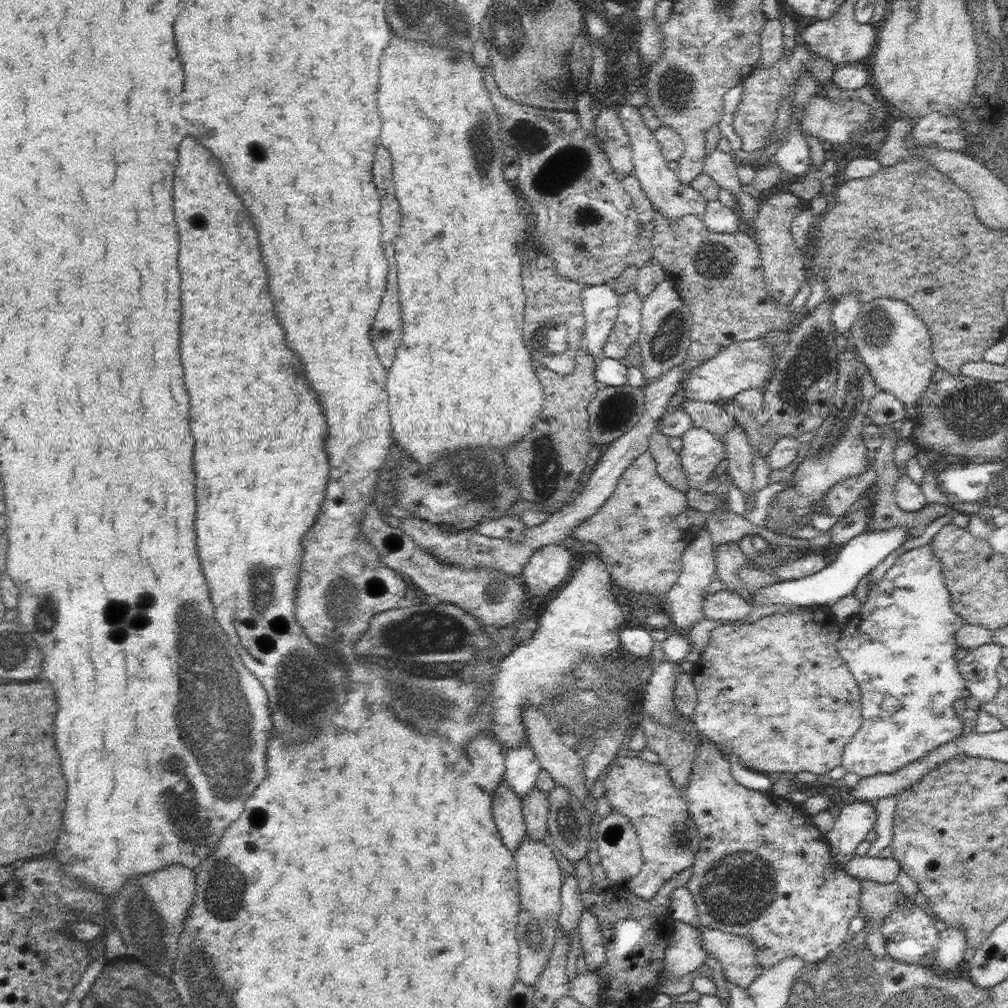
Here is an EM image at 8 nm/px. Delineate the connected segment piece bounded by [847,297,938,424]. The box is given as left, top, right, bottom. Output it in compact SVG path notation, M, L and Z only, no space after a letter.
M884 297L860 305L847 336L849 345L855 348L878 388L893 394L903 404L908 418L902 420L908 419L913 424L921 396L938 368L932 357L932 341L926 323L907 302Z

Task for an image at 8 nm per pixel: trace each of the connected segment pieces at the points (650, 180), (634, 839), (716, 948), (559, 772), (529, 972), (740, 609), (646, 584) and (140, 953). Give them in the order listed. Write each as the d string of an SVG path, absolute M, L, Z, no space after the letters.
M631 104L617 106L622 126L632 141L633 148L633 175L640 181L645 195L651 200L653 208L662 213L670 223L676 223L686 215L696 215L702 218L706 212L707 200L700 194L698 189L684 184L677 175L668 167L668 162L662 156L660 145L655 139L653 132L646 127L640 110Z
M612 811L603 819L597 821L594 836L597 839L601 864L615 887L624 888L630 883L630 878L636 876L643 865L643 856L636 829L630 826L629 818L618 811Z
M698 921L692 925L701 932L703 949L716 958L726 979L736 987L748 989L762 974L762 968L757 968L756 964L755 944L749 936L711 929Z
M524 705L522 709L522 724L524 724L526 729L531 749L534 750L536 757L540 761L541 768L545 768L552 775L555 784L565 786L565 789L570 794L573 794L584 808L584 804L587 803L589 790L585 785L583 755L580 755L575 749L573 750L569 743L562 739L557 729L550 725L540 707L536 707L536 705Z
M525 836L513 855L517 862L521 910L517 924L517 939L519 942L518 978L526 986L532 987L539 979L540 973L548 965L548 959L556 944L559 930L558 917L561 913L561 886L564 875L560 871L554 853L544 845L542 840L533 840L531 836Z
M726 590L708 594L703 600L705 618L722 622L744 622L752 606L736 592Z
M647 449L636 460L633 460L617 480L616 489L608 497L608 500L592 518L587 518L585 522L574 529L573 536L580 542L597 548L615 580L614 583L625 594L621 595L621 599L626 599L627 595L627 598L632 597L634 603L638 597L640 602L652 600L666 608L667 594L680 576L682 555L690 541L690 532L678 529L675 518L686 512L689 504L684 492L670 486L657 473L655 461L652 458L651 452Z
M183 864L131 876L109 903L115 927L128 947L127 956L143 963L154 973L171 979L179 936L195 901L196 887L195 873Z

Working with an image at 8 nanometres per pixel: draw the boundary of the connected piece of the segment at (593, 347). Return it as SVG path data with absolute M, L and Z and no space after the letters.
M611 283L584 286L581 301L585 316L584 346L594 358L600 358L618 316L620 294Z

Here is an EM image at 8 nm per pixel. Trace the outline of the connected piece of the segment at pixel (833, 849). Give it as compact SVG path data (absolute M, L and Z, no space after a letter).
M856 800L842 807L832 830L825 835L833 865L845 869L847 862L856 855L856 847L866 839L876 822L877 810L873 802Z

